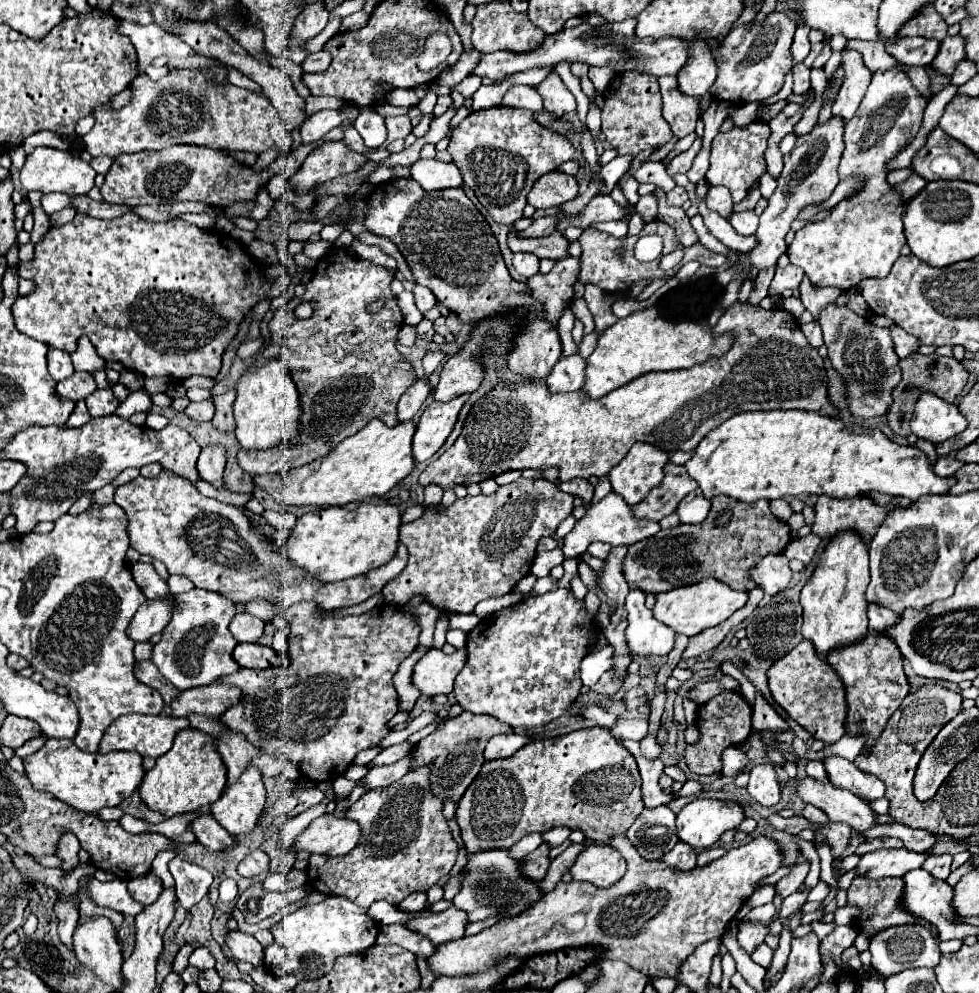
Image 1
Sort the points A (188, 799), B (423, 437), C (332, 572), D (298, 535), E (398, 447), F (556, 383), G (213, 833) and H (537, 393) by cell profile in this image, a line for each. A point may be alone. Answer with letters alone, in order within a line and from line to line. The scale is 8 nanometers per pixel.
A
B
C D
E
F
G
H

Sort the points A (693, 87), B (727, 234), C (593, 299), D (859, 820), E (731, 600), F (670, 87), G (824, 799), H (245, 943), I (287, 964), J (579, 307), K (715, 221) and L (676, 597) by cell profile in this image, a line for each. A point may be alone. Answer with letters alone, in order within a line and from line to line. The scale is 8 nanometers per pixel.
A
B K
C
D G
E L
F
H
I
J

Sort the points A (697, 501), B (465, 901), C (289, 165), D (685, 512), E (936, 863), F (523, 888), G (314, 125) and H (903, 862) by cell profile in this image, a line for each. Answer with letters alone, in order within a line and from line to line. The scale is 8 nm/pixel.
A D
B F
C
E
G
H

